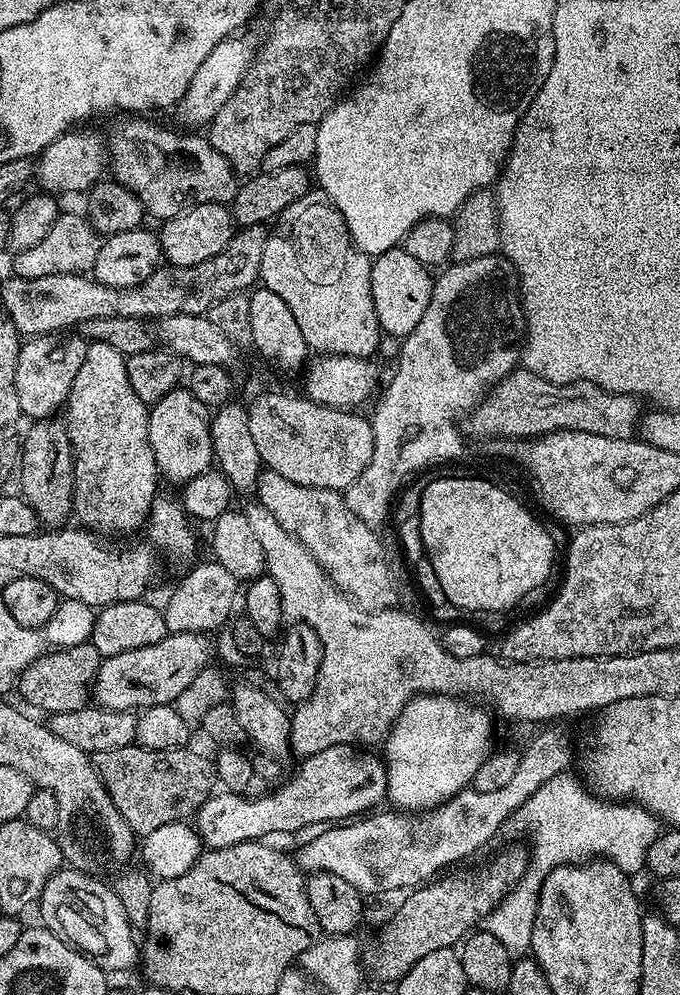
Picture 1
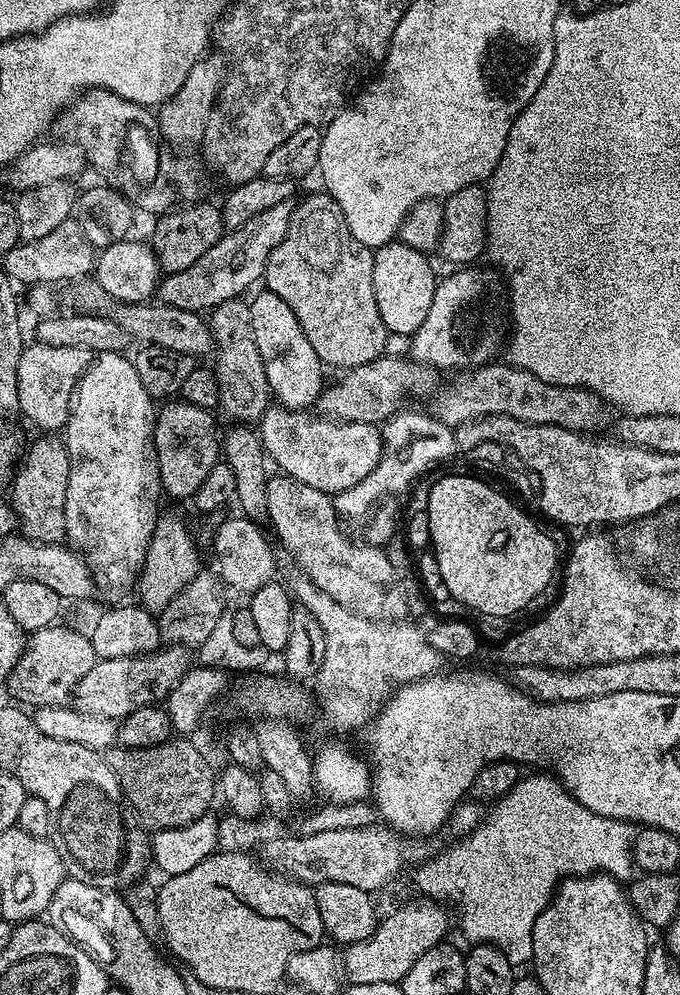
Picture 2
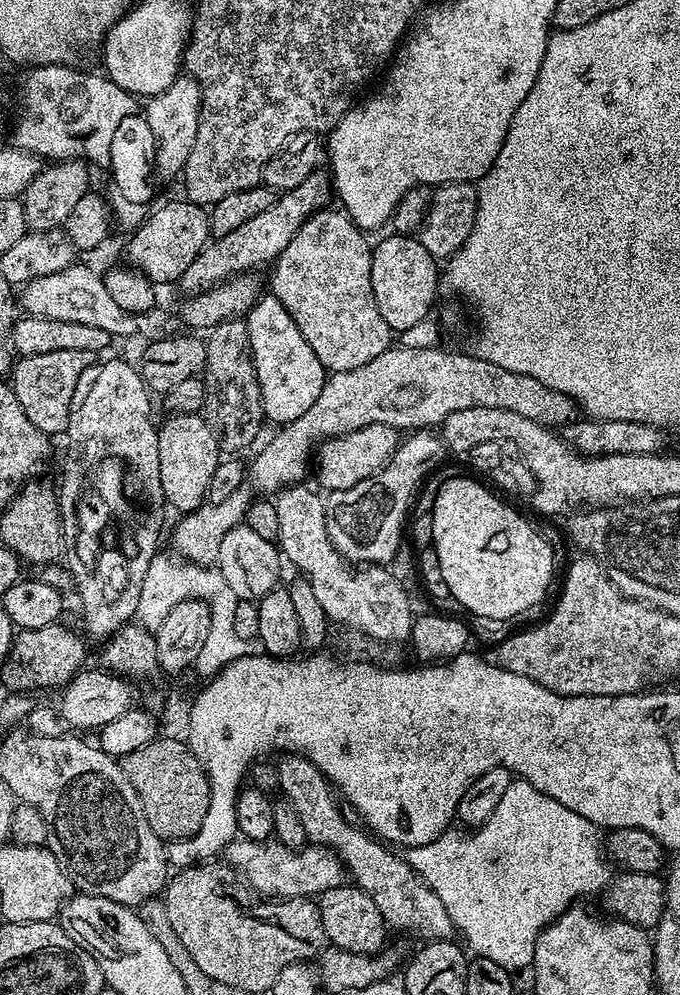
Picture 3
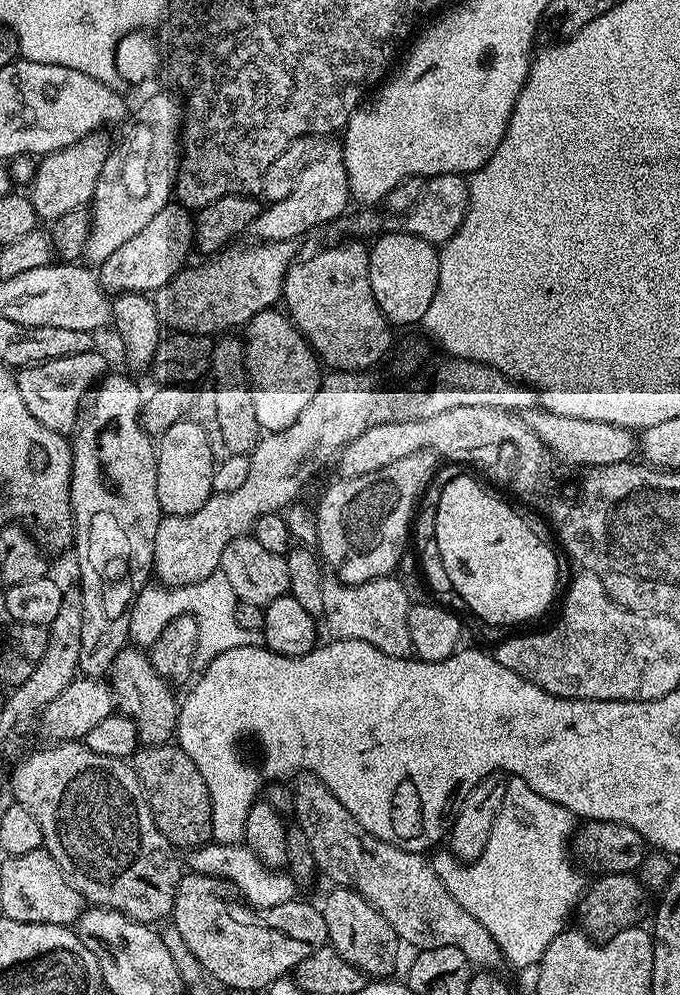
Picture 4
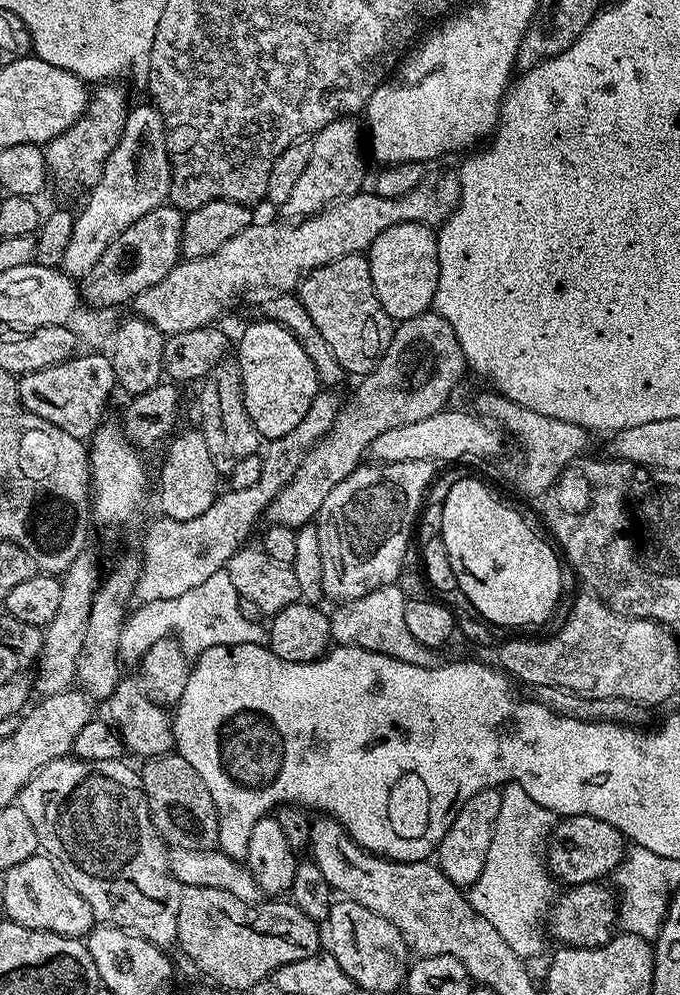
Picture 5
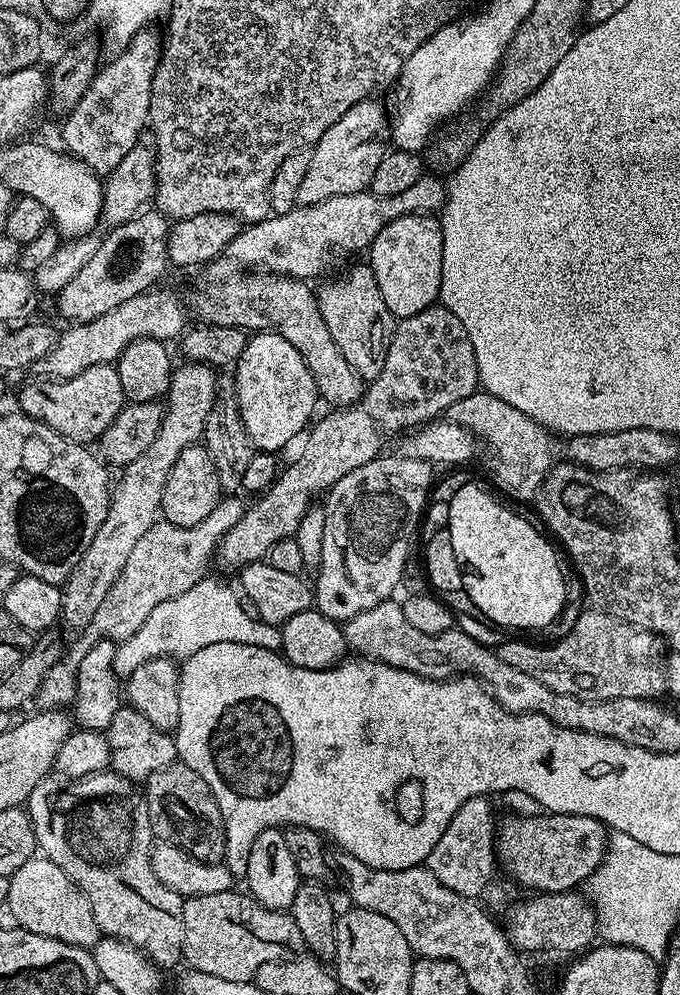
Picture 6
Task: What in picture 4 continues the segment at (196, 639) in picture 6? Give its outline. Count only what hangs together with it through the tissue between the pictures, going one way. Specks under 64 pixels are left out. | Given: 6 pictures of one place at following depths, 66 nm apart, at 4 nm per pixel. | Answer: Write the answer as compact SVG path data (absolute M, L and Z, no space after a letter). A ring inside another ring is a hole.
M222 574L208 576L202 582L186 584L183 588L149 586L142 590L142 594L138 594L134 602L134 610L130 614L128 638L135 647L151 649L158 634L162 634L162 630L166 630L166 626L170 626L174 618L192 616L198 622L198 642L194 664L197 669L203 670L211 660L218 658L218 654L226 654L226 650L234 650L238 646L261 647L261 633L247 632L236 621L236 607L238 607L238 601L234 594L234 586L230 586L230 582L226 582Z

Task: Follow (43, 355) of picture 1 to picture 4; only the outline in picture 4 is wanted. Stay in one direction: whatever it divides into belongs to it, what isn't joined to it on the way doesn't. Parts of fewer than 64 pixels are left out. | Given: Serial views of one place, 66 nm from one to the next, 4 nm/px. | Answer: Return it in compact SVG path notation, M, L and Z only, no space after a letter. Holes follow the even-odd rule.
M99 350L70 354L70 358L43 360L40 364L29 364L28 367L19 369L16 372L16 388L22 393L26 410L30 410L30 414L34 414L42 426L50 426L50 430L55 432L72 434L82 416L80 403L83 402L84 395L86 400L97 381L109 371L107 368L108 360Z

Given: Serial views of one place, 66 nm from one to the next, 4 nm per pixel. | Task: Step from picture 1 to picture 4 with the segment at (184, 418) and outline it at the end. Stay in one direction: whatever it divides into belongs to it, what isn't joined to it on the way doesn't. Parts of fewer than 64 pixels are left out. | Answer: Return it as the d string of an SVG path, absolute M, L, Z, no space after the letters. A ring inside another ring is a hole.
M185 418L174 422L170 430L166 430L158 437L156 448L156 473L158 474L158 502L164 516L189 516L194 510L202 510L206 502L214 495L214 470L218 461L210 450L210 438L206 434L203 423L196 418Z

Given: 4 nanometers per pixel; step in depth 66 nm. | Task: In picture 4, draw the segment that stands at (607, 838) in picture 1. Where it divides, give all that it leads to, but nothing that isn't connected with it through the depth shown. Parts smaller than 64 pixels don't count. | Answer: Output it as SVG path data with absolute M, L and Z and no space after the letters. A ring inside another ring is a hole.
M511 777L506 788L506 795L502 802L502 808L498 812L498 816L494 820L494 824L490 830L490 837L486 842L486 849L482 854L473 861L463 862L457 859L450 850L439 849L435 851L430 858L432 869L439 876L439 880L443 882L450 894L458 902L460 906L472 917L476 918L482 926L486 927L488 933L494 938L496 944L499 946L501 957L508 963L508 961L516 968L528 968L539 965L542 954L546 952L547 946L557 937L557 934L565 929L566 916L570 916L571 912L579 905L579 899L586 891L586 880L584 884L583 876L576 872L571 853L570 853L570 839L576 828L576 820L572 812L566 810L565 807L558 806L557 803L550 802L549 799L542 797L536 790L531 790L529 784L520 777Z

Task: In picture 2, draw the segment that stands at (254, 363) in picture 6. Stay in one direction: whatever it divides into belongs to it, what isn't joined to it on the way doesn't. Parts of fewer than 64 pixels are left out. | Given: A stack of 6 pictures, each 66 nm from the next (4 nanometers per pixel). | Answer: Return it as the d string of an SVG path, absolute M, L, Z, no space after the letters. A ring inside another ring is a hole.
M260 290L250 300L250 326L254 326L254 342L258 342L258 354L266 366L266 382L271 399L281 408L308 410L319 401L326 387L326 365L314 354L314 346L298 326L294 310L278 298L278 294Z

